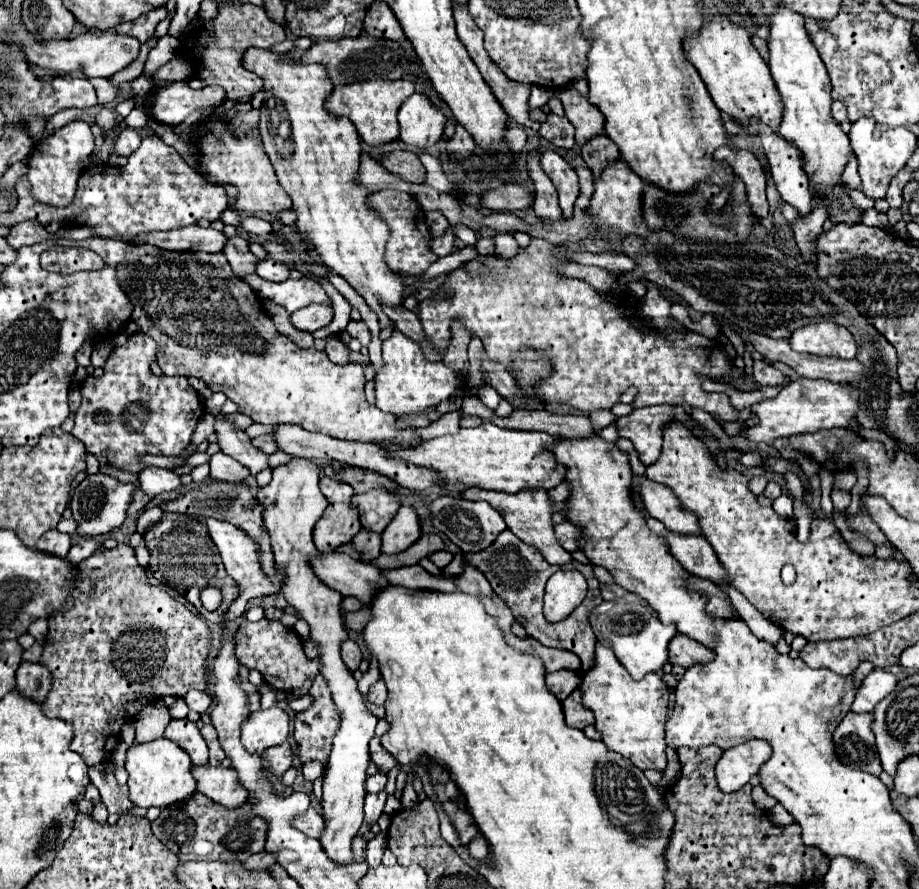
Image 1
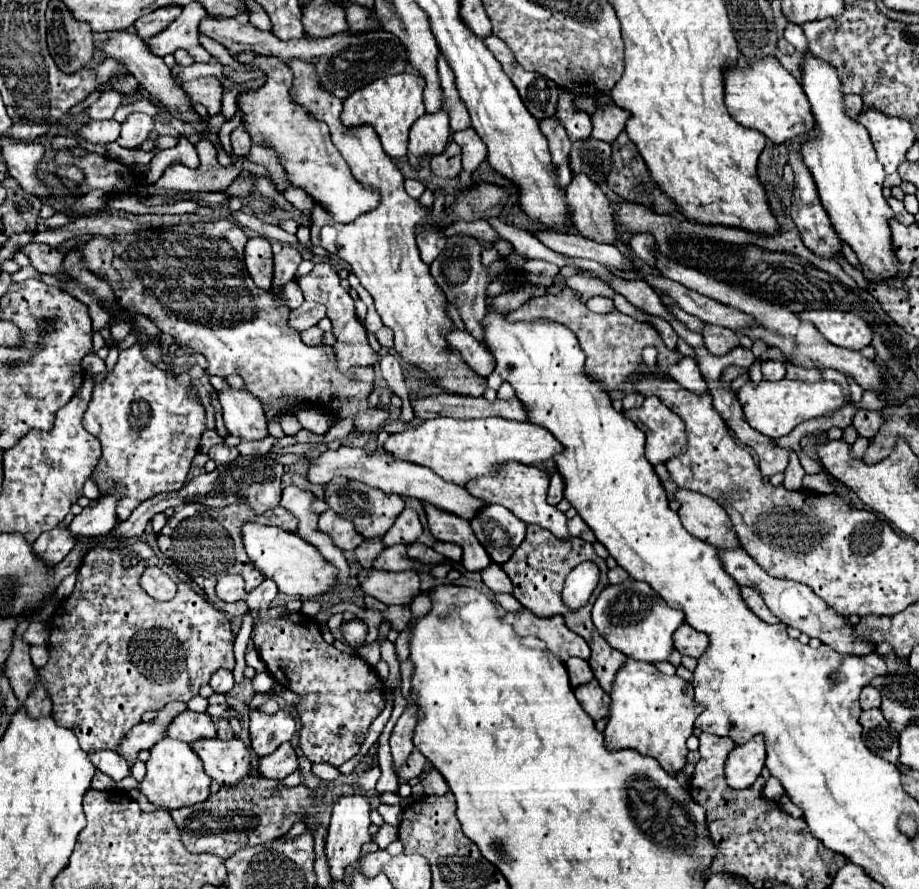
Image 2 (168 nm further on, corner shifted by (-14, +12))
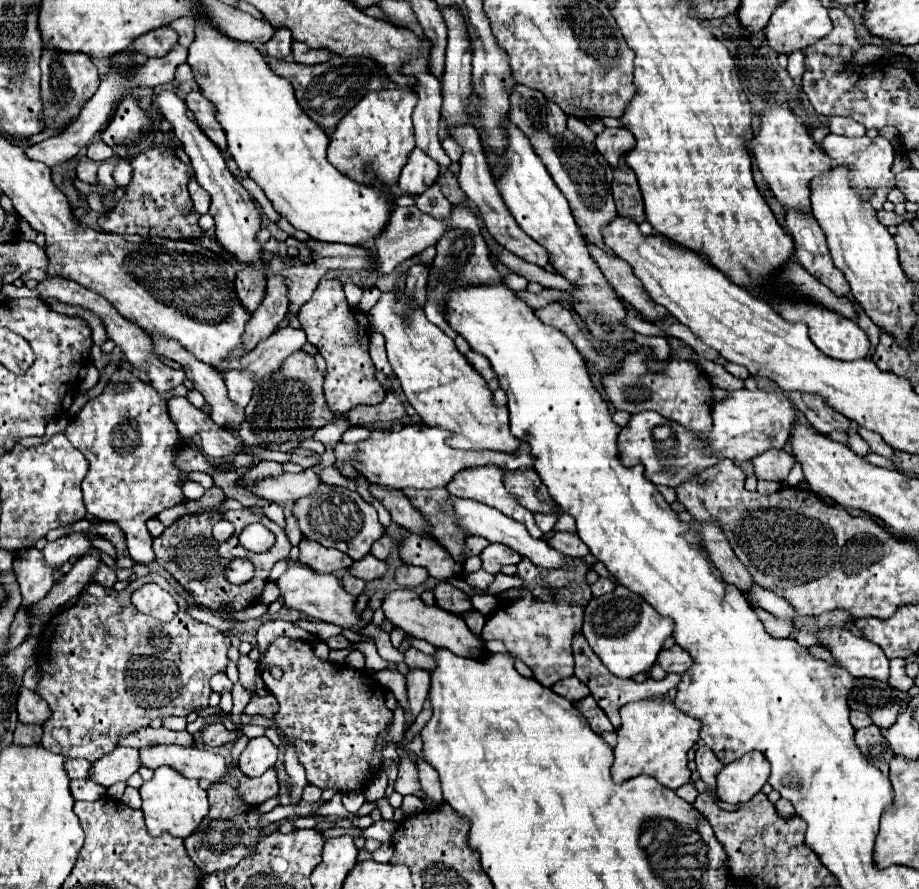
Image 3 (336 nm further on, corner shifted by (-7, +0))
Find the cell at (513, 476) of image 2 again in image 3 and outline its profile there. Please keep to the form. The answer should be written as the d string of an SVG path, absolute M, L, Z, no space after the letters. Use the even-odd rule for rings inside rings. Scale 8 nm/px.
M479 466L479 468L465 468L463 472L457 472L455 480L447 484L447 492L451 496L475 500L481 504L487 504L505 516L519 520L525 524L529 534L533 538L541 538L543 532L537 528L533 514L523 508L503 486L505 472L497 466Z

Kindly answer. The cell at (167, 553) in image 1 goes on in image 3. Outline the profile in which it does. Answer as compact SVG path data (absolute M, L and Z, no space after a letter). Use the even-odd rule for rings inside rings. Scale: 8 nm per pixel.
M241 508L241 510L231 510L227 514L215 514L215 512L203 512L203 514L197 514L197 516L183 516L179 518L175 524L171 524L169 528L165 528L165 532L161 536L157 536L153 540L153 550L155 550L155 556L157 556L157 564L161 568L165 568L185 590L187 594L193 596L195 604L197 606L203 606L203 608L209 608L209 610L215 610L215 612L221 612L221 608L225 606L231 606L233 610L243 610L251 604L257 604L259 602L259 596L263 592L263 586L265 582L269 580L269 572L271 572L271 566L281 560L281 558L287 558L289 556L289 550L291 550L291 544L287 540L287 534L281 526L273 524L269 518L265 518L263 514L253 514L249 508ZM219 520L229 520L235 524L235 534L227 540L227 542L217 542L217 552L207 552L211 550L211 546L207 546L207 542L213 542L213 536L211 536L211 528L215 522ZM253 522L259 522L263 524L265 528L269 528L273 534L277 534L277 542L275 546L265 552L265 554L253 554L249 550L245 550L241 544L239 544L239 534L241 530L247 526L247 524L253 524ZM205 554L211 554L211 558L207 560L199 560L197 556L205 556ZM217 554L217 558L215 558ZM233 558L247 558L253 562L255 566L255 578L243 586L233 586L225 580L225 568L229 566L229 562ZM209 560L213 560L211 564L207 564Z

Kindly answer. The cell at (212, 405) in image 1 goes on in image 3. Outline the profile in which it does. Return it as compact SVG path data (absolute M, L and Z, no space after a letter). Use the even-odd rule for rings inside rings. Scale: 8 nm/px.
M291 326L273 332L267 340L261 340L261 342L255 346L255 350L251 350L249 354L243 356L241 366L239 366L237 370L231 370L231 372L223 374L223 380L225 380L225 384L227 384L227 392L229 392L229 396L231 396L231 402L233 402L233 404L239 404L239 408L245 408L245 406L249 404L249 400L251 400L251 394L253 394L255 384L257 384L261 378L271 376L271 374L283 364L283 360L285 360L289 354L301 350L301 346L303 346L305 342L307 342L305 332L303 332L303 330L295 330L295 328L291 328Z

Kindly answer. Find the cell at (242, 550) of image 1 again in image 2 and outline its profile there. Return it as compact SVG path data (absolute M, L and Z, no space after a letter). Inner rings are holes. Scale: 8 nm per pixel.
M258 522L242 524L240 530L242 530L242 542L250 562L264 578L272 578L278 584L280 592L290 596L300 596L306 600L306 598L320 596L334 586L336 568L330 562L326 562L314 546L306 544L296 534L276 526L264 526Z

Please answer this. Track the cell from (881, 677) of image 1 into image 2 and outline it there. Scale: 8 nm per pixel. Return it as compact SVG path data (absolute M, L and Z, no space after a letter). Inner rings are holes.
M864 686L862 694L860 694L860 704L862 704L862 710L878 708L880 706L880 690L876 686Z

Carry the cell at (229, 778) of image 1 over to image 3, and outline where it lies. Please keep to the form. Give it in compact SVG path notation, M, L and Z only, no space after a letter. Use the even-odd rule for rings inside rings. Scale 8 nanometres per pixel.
M155 746L155 748L141 748L139 750L141 766L145 768L159 768L167 764L175 768L181 776L195 778L195 780L209 780L219 782L229 764L223 756L215 754L213 750L199 750L199 748L185 748L185 746Z

